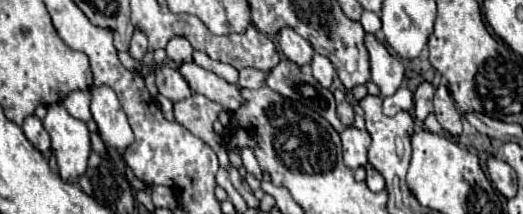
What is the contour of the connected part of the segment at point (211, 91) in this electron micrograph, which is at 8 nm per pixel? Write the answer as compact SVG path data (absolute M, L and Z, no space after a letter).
M181 63L177 71L189 83L191 91L219 103L223 109L227 109L227 113L233 113L235 109L239 109L239 105L243 105L243 97L239 97L239 85L229 85L215 73L205 71L195 63Z

